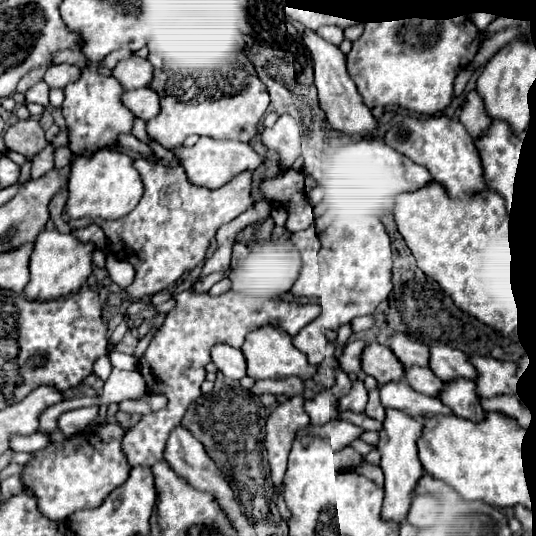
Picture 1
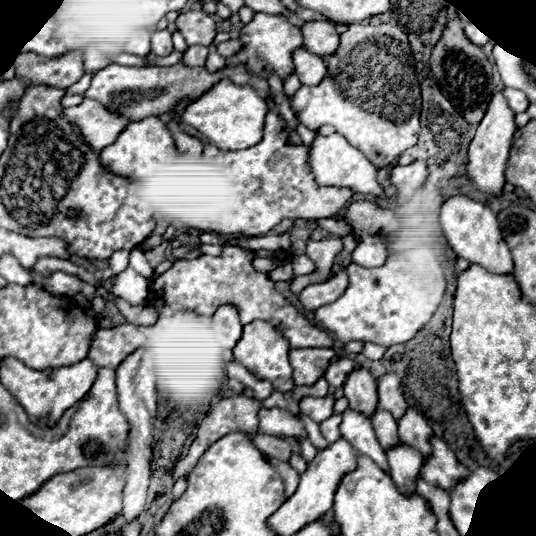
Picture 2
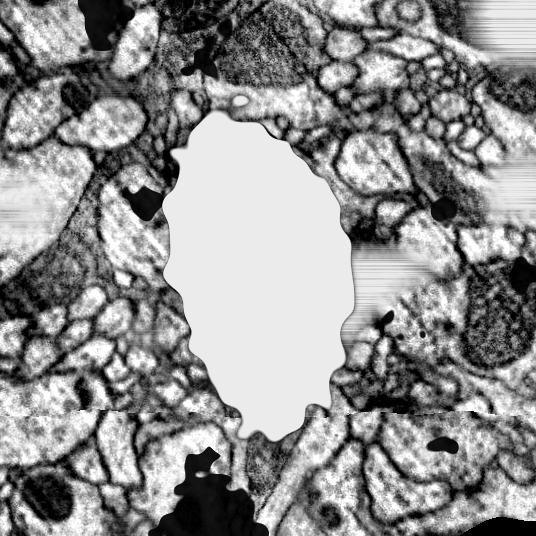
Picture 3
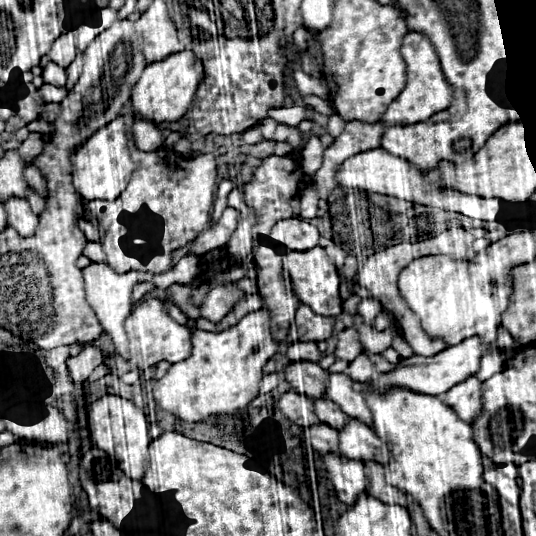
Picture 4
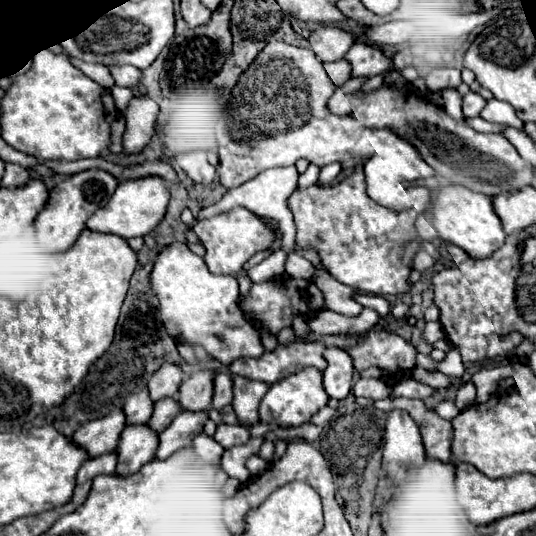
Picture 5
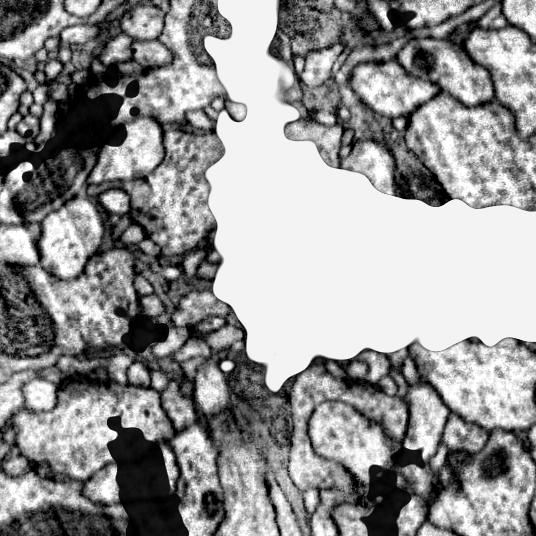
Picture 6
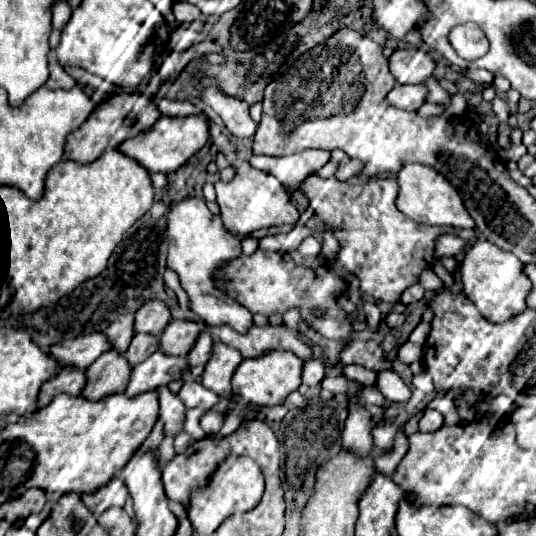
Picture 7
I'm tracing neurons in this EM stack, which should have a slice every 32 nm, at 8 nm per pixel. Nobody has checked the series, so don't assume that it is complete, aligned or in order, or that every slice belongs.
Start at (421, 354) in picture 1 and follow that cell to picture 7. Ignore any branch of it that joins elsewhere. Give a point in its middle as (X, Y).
(155, 316)

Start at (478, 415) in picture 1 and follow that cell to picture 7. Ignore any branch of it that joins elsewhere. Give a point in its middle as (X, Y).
(110, 374)

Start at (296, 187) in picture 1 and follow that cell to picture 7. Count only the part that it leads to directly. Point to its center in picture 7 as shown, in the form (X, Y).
(254, 200)

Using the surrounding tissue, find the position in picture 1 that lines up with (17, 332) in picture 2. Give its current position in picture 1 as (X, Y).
(62, 488)

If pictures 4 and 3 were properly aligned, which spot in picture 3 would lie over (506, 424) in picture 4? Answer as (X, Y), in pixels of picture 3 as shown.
(50, 499)

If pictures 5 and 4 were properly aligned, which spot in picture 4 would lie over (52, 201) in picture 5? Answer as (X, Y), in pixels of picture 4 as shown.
(108, 512)

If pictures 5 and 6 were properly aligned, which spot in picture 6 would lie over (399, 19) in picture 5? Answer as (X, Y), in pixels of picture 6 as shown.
(73, 24)

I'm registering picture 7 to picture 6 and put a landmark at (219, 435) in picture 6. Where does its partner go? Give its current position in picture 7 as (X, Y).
(352, 484)

